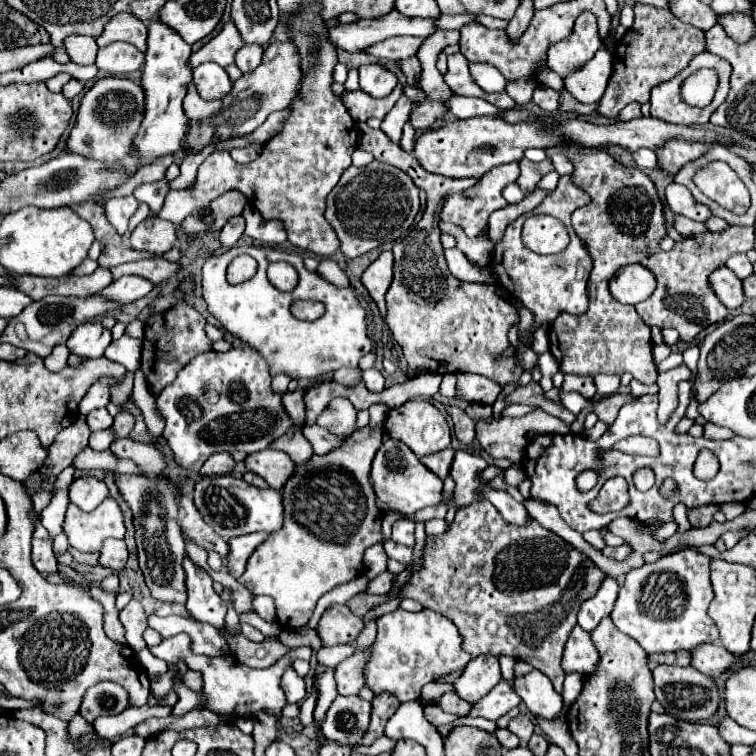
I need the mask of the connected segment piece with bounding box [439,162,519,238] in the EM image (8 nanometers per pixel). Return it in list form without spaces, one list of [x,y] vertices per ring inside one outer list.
[[[511,162],[511,164],[503,164],[499,168],[493,168],[491,172],[487,172],[473,188],[469,188],[467,192],[461,192],[461,194],[451,194],[447,196],[441,212],[439,212],[439,218],[445,220],[445,222],[457,222],[465,234],[469,238],[473,236],[481,236],[483,230],[487,228],[487,218],[491,212],[499,210],[499,208],[505,208],[507,202],[503,198],[503,188],[511,182],[515,182],[519,178],[519,162]]]

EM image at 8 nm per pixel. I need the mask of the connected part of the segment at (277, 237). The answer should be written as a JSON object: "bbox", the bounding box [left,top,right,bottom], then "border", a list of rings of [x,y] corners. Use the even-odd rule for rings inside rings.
{"bbox":[243,206,285,244],"border":[[[245,206],[243,216],[247,220],[245,234],[249,238],[265,242],[265,244],[283,244],[283,240],[285,240],[285,228],[283,228],[283,224],[279,220],[265,220],[251,206]]]}

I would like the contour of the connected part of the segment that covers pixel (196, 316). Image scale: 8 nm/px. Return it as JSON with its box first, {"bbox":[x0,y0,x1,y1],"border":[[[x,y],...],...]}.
{"bbox":[141,300,211,394],"border":[[[185,300],[165,314],[153,314],[145,324],[145,340],[143,340],[143,356],[141,356],[141,370],[145,372],[147,386],[151,394],[159,394],[165,386],[169,386],[177,374],[179,368],[189,364],[191,358],[195,358],[201,352],[211,350],[211,340],[205,334],[205,320],[203,316],[189,306]]]}

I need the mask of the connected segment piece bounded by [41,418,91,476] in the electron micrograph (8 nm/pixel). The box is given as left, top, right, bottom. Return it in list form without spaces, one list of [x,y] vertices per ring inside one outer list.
[[[79,418],[77,422],[67,426],[63,432],[59,432],[55,436],[53,444],[49,446],[49,458],[47,458],[47,464],[41,470],[41,474],[47,476],[47,474],[63,472],[73,462],[73,458],[83,448],[87,448],[89,434],[91,434],[91,430],[87,428],[85,418]]]

